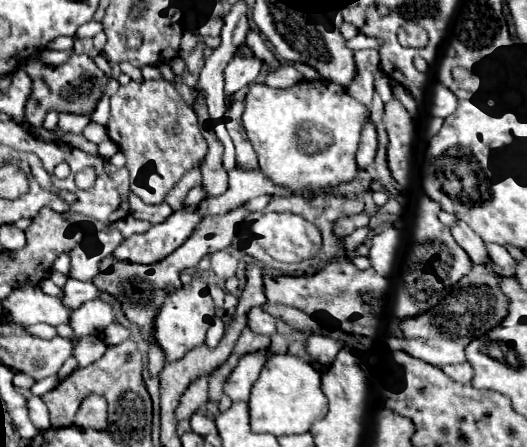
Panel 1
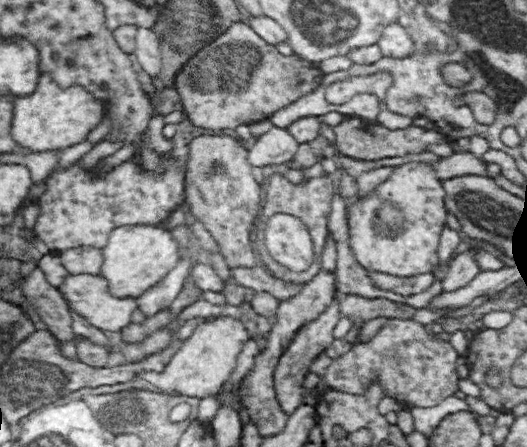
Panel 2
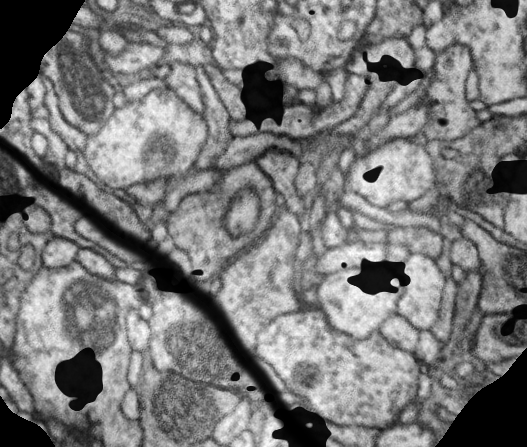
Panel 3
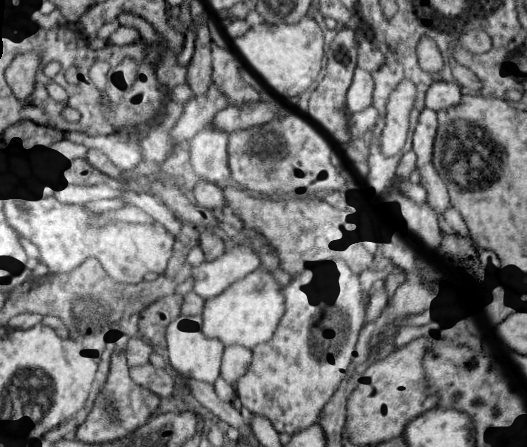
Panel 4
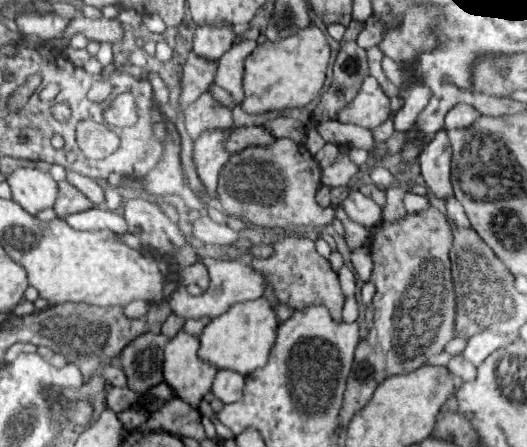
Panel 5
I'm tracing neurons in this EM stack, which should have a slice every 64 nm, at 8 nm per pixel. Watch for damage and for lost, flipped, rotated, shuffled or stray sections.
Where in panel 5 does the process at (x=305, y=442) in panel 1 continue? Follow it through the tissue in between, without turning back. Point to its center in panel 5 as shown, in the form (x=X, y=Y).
(x=229, y=387)

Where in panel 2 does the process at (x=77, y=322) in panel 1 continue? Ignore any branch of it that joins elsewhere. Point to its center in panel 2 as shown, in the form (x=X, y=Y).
(x=227, y=429)

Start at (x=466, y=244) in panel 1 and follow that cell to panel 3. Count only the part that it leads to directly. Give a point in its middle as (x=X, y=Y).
(x=138, y=333)

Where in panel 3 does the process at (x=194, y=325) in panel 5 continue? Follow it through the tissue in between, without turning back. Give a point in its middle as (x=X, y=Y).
(x=396, y=254)

